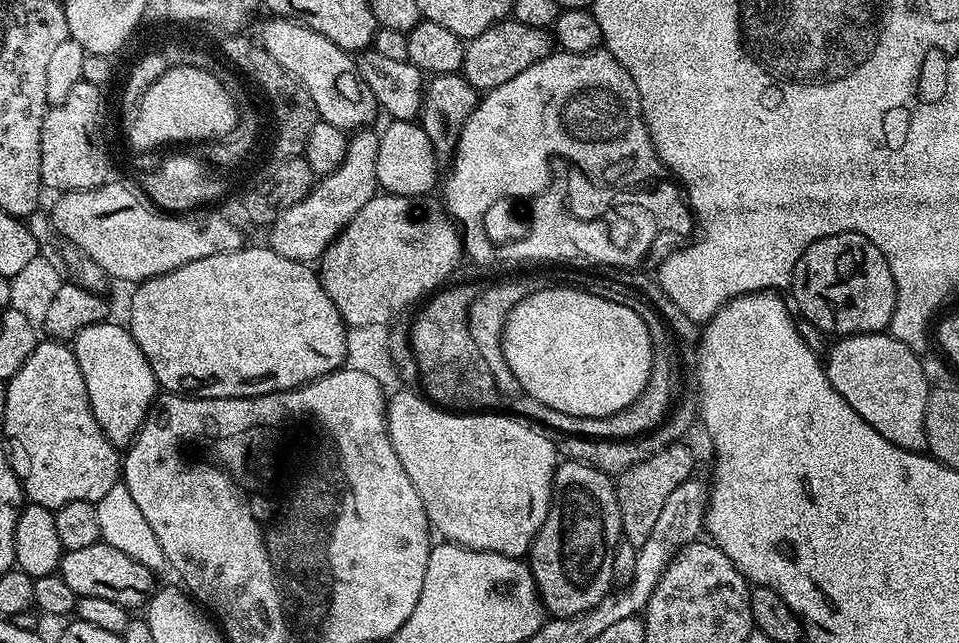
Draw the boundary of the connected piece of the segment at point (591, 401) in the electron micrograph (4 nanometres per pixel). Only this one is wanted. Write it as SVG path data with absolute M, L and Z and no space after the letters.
M540 286L528 304L520 304L512 312L508 336L504 336L504 352L508 352L508 364L516 368L516 376L524 380L524 388L536 392L540 400L548 400L552 408L583 416L604 416L612 408L625 408L628 400L648 385L654 371L654 332L644 332L648 320L630 306L619 308L618 302L590 293L580 296L583 289Z

